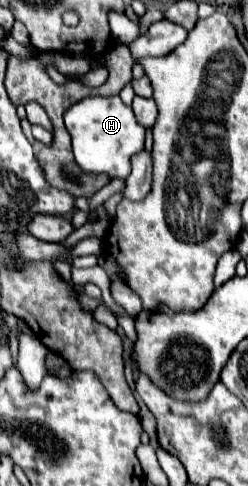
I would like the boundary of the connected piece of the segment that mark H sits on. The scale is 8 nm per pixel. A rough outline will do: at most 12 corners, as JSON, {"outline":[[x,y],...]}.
{"outline":[[89,96],[63,118],[81,172],[121,180],[145,130],[119,96]]}

